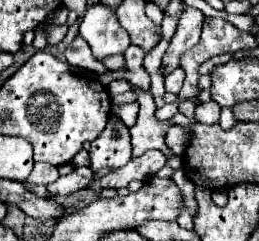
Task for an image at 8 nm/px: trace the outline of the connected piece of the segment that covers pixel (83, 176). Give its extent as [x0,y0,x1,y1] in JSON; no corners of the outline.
[48,168,94,196]

